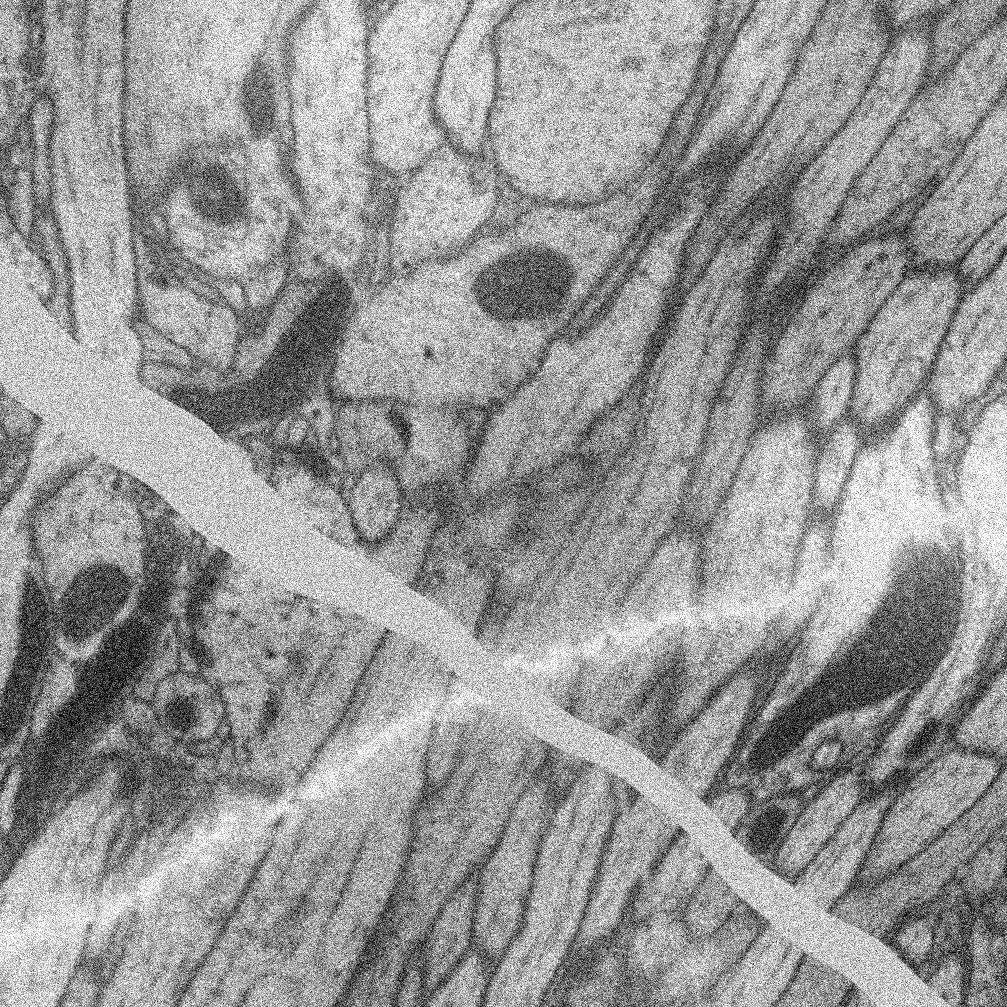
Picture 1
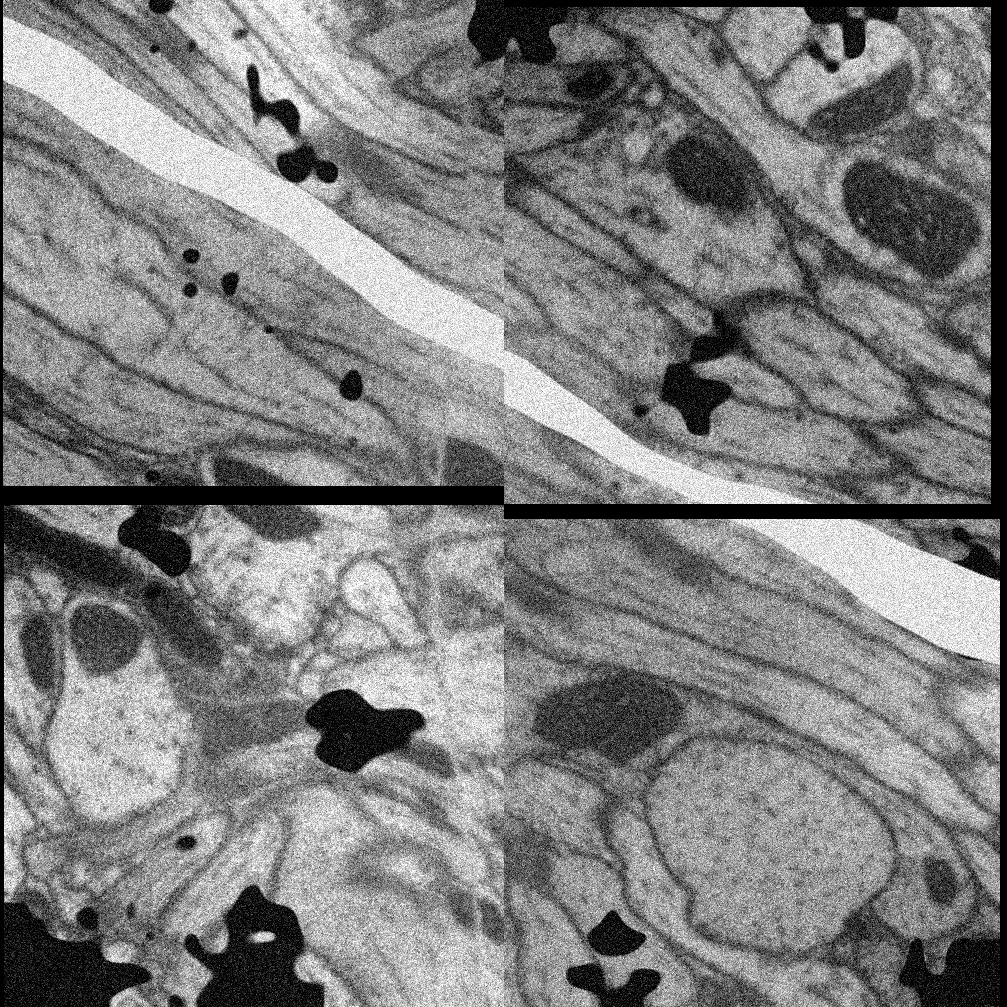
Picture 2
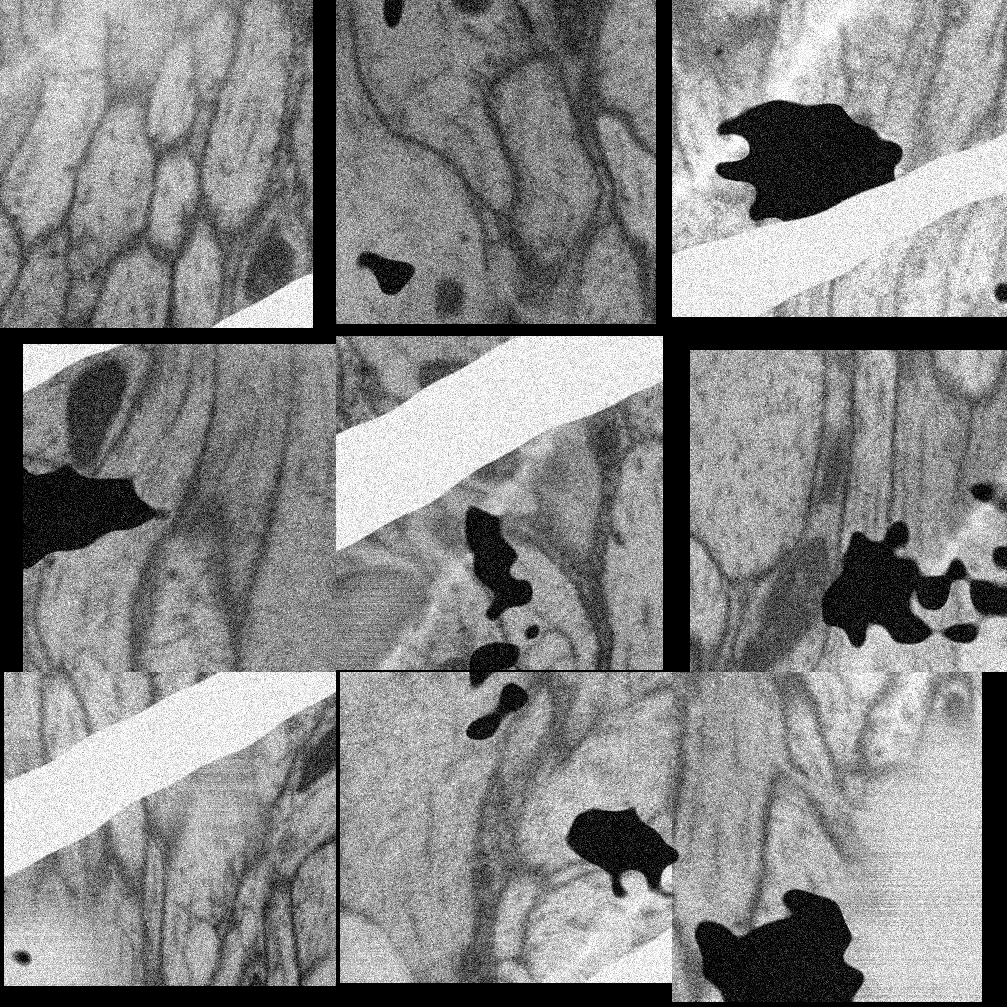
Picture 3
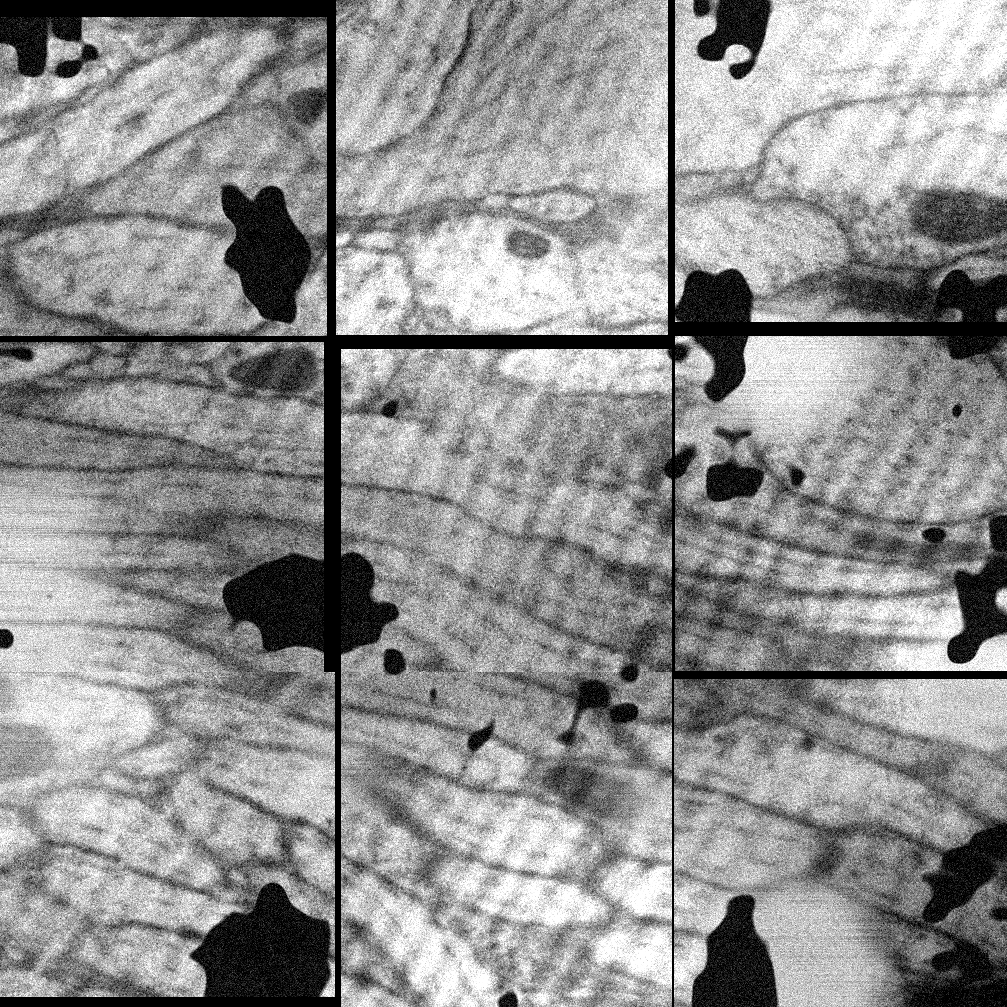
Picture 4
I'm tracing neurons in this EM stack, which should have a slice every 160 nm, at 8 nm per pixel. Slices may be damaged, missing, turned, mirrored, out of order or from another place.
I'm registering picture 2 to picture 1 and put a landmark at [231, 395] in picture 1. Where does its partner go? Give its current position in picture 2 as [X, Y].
[258, 734]

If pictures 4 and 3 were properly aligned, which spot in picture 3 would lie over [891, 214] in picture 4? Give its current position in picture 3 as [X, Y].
[473, 49]

